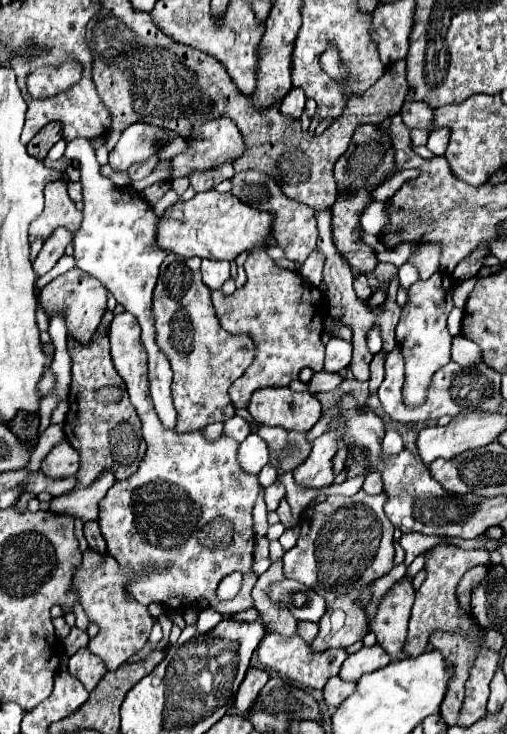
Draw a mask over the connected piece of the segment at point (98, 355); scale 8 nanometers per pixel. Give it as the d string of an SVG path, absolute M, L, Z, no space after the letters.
M107 309L91 343L87 345L67 337L67 349L71 355L71 389L69 413L65 419L65 437L77 451L81 451L81 469L75 475L81 485L89 485L105 467L113 469L117 481L121 481L137 469L143 457L141 423L133 405L129 403L127 389L109 389L125 385L111 361L107 336L111 319L113 311Z

